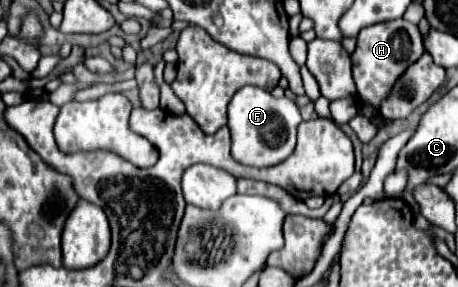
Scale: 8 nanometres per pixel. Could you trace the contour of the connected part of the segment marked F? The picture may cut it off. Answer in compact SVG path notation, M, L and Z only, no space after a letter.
M244 85L228 105L228 129L232 133L232 155L252 167L268 167L284 161L296 147L296 129L302 121L298 105L290 97L274 97L268 89Z

